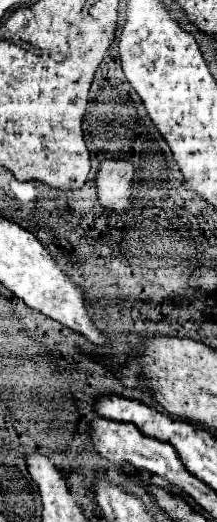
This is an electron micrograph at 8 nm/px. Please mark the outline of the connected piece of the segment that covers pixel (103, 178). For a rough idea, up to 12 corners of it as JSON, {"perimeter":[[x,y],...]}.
{"perimeter":[[102,161],[96,177],[100,203],[130,209],[134,167]]}

